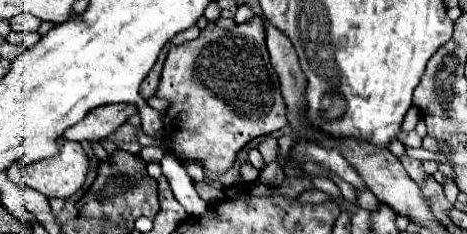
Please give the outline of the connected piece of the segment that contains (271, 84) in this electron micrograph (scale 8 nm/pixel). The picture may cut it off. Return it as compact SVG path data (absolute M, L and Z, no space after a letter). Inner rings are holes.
M252 17L234 29L208 23L198 39L172 45L156 97L170 103L162 115L164 127L160 131L168 153L182 161L200 163L204 173L214 177L234 165L238 151L248 141L288 125L280 81L270 65L260 17Z

